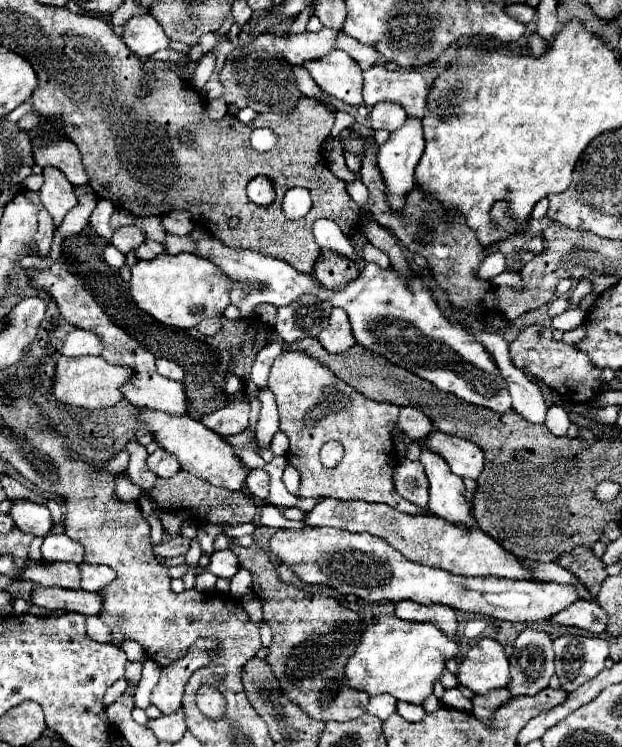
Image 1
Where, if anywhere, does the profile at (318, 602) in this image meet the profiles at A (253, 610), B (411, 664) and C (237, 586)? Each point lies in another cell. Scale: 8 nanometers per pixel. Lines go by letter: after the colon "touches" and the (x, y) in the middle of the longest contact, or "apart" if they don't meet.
A: touches (260, 603)
B: touches (346, 663)
C: touches (250, 575)

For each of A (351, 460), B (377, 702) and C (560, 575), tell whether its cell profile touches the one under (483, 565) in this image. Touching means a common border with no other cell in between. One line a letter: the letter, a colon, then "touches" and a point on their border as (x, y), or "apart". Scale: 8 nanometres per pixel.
A: touches (375, 502)
B: apart
C: touches (530, 569)

